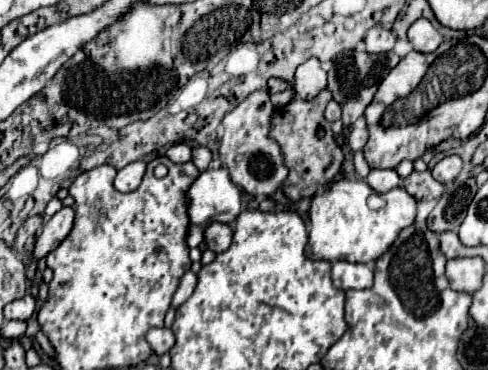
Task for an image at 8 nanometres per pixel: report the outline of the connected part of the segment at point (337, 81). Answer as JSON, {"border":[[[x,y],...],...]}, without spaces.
{"border":[[[352,52],[350,56],[340,56],[334,60],[332,70],[328,72],[328,90],[332,92],[332,98],[342,106],[342,122],[344,130],[356,122],[366,110],[366,106],[372,102],[372,96],[376,94],[380,82],[386,78],[390,66],[386,54],[368,54],[368,52]]]}

